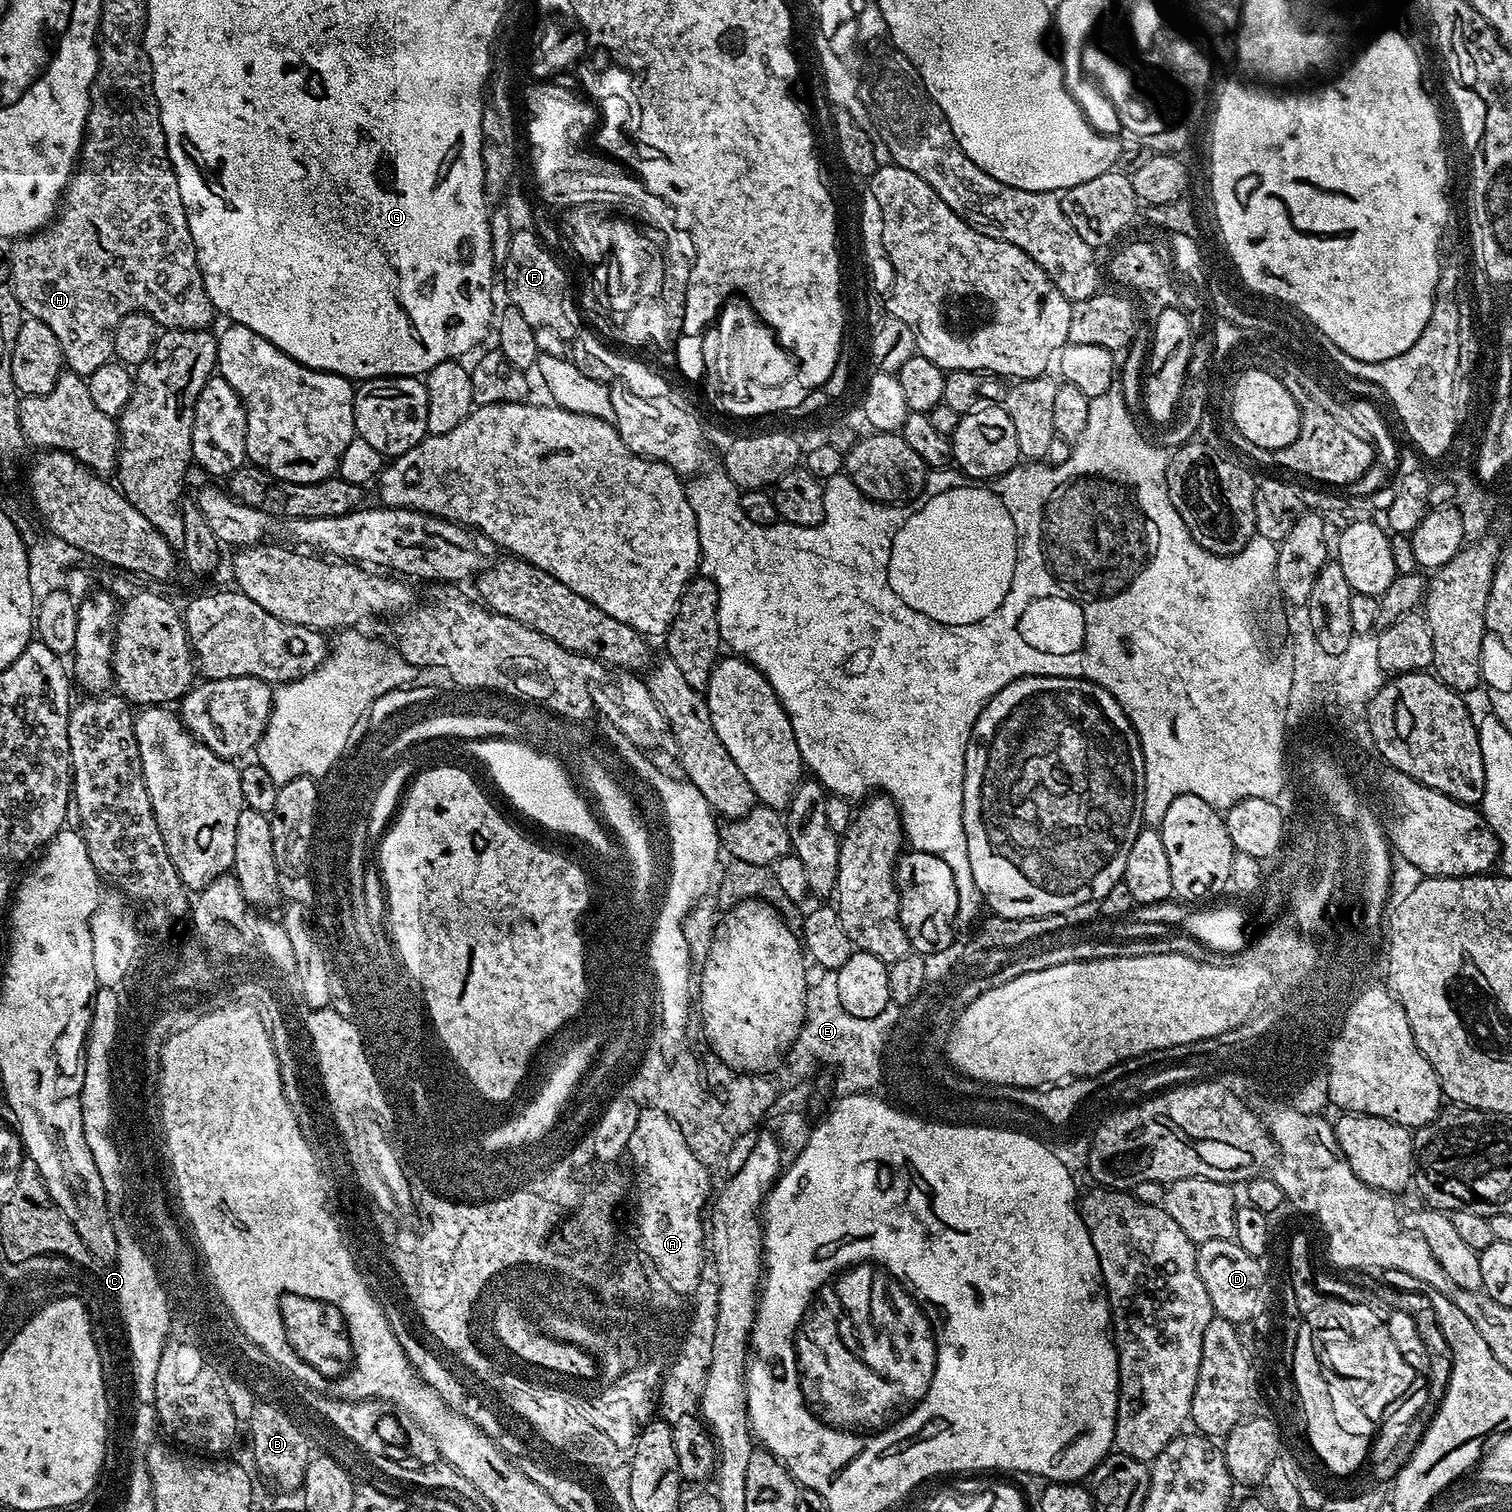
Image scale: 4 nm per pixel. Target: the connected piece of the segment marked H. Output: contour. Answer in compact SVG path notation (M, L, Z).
M84 144L78 167L73 171L68 186L64 190L62 203L54 217L54 222L47 228L33 232L30 236L22 236L11 241L12 253L6 256L8 275L12 292L20 304L21 313L38 318L38 322L46 322L50 330L58 337L58 346L62 346L64 363L67 371L77 372L79 376L88 377L106 362L106 334L111 333L116 323L131 312L144 312L161 329L170 328L203 328L209 327L214 309L204 289L204 279L200 273L200 263L196 257L194 238L190 238L190 226L186 222L186 210L182 206L182 194L178 194L176 176L168 176L168 168L160 164L160 160L96 160L96 144Z

